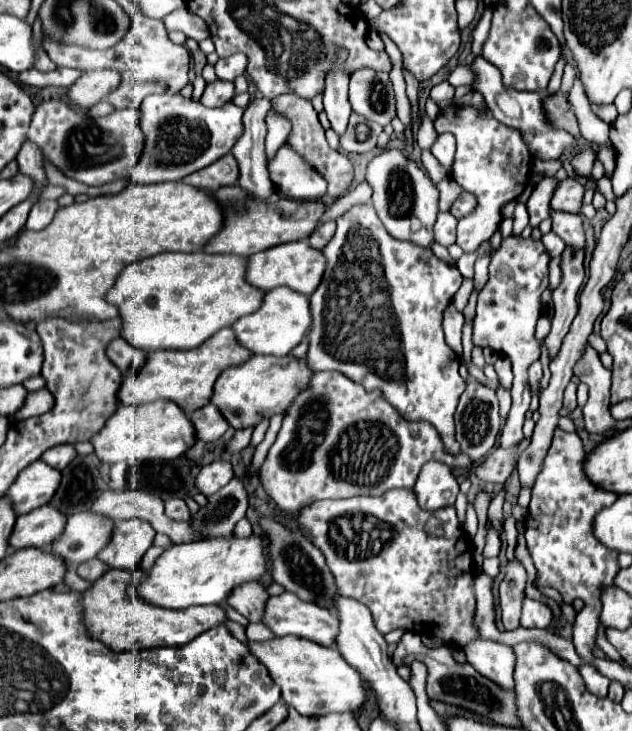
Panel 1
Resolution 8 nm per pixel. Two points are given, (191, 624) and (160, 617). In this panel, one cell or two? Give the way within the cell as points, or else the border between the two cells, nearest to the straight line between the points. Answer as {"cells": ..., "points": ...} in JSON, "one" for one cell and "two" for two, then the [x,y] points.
{"cells":"one","points":[[176,619]]}

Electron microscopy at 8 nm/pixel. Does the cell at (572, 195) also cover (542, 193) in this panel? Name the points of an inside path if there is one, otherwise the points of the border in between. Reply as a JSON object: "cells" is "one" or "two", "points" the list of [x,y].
{"cells":"two","points":[[551,210],[550,200],[553,198],[553,193],[555,187],[557,186],[557,181],[559,179],[567,178],[567,176]]}

